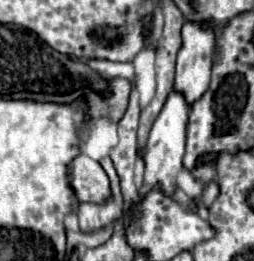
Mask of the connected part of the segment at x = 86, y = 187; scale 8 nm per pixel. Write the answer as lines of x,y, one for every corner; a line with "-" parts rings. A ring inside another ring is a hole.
78,154
68,166
70,186
78,202
94,202
100,204
110,196
110,182
102,166
88,158
86,154

